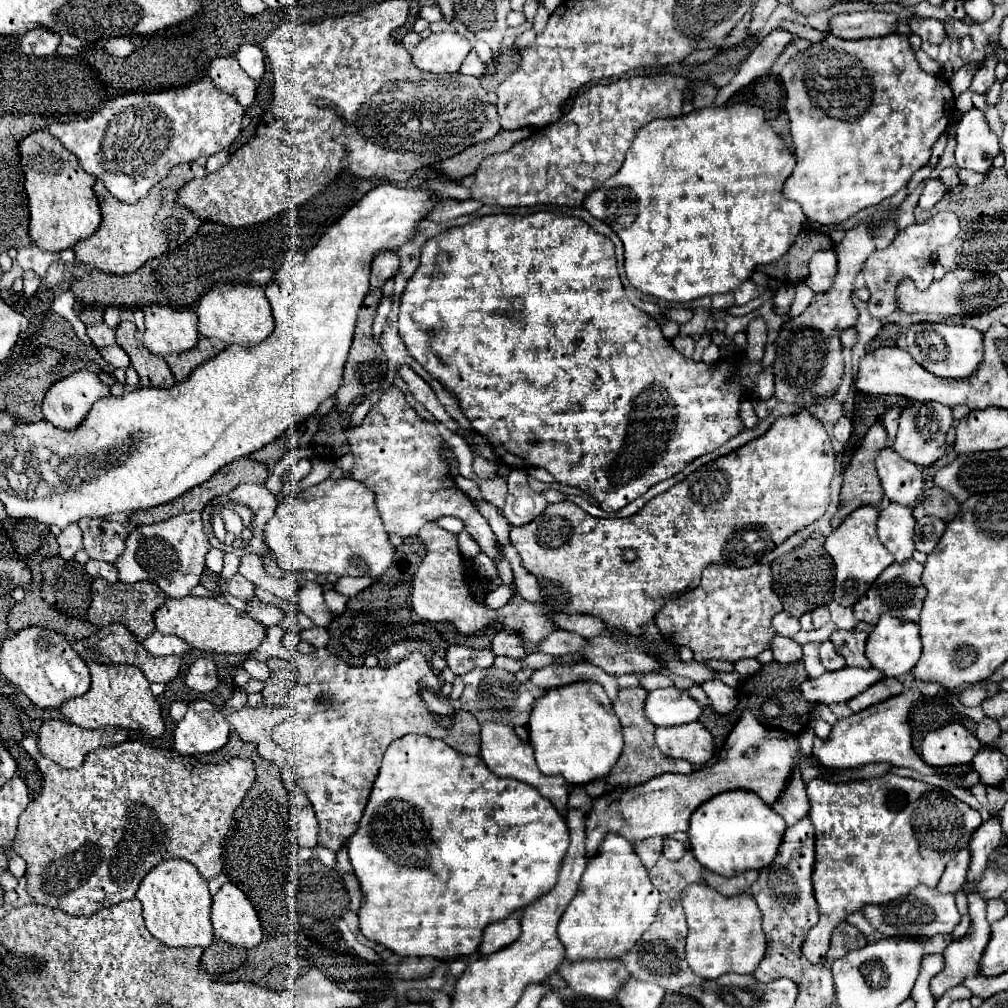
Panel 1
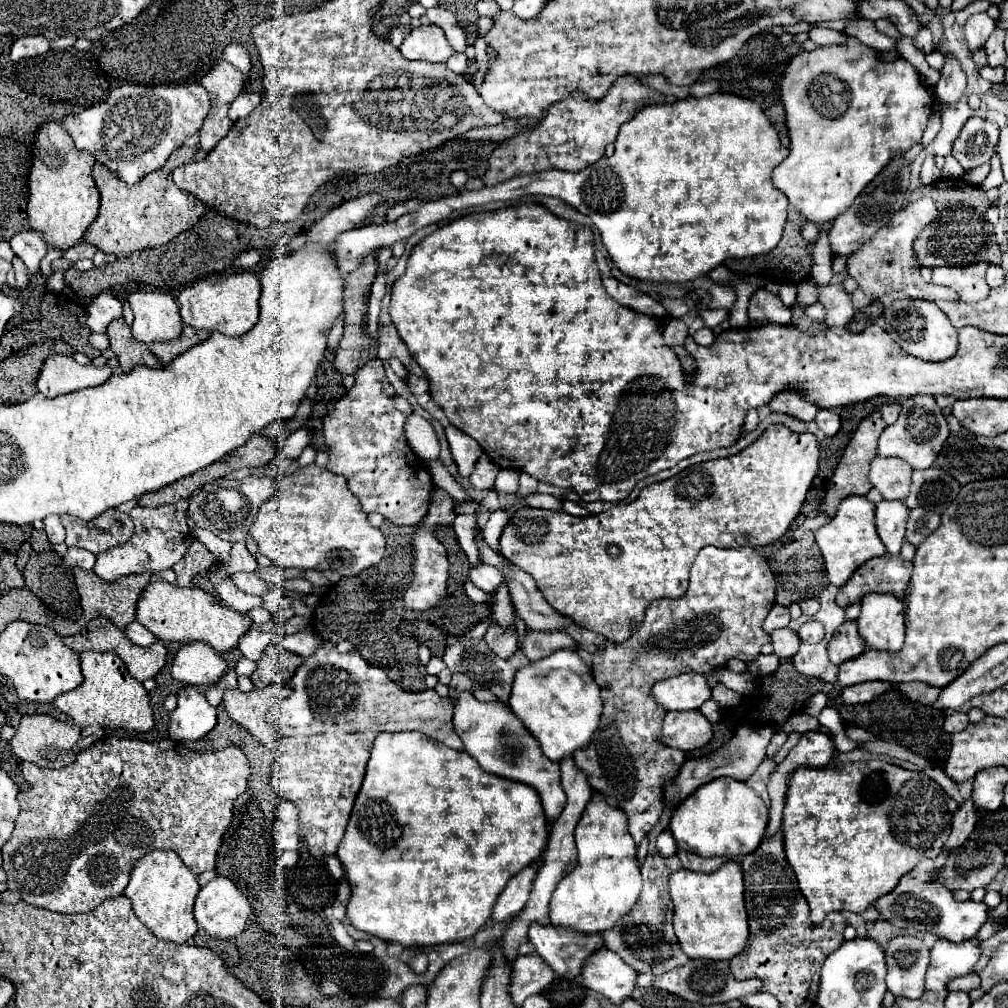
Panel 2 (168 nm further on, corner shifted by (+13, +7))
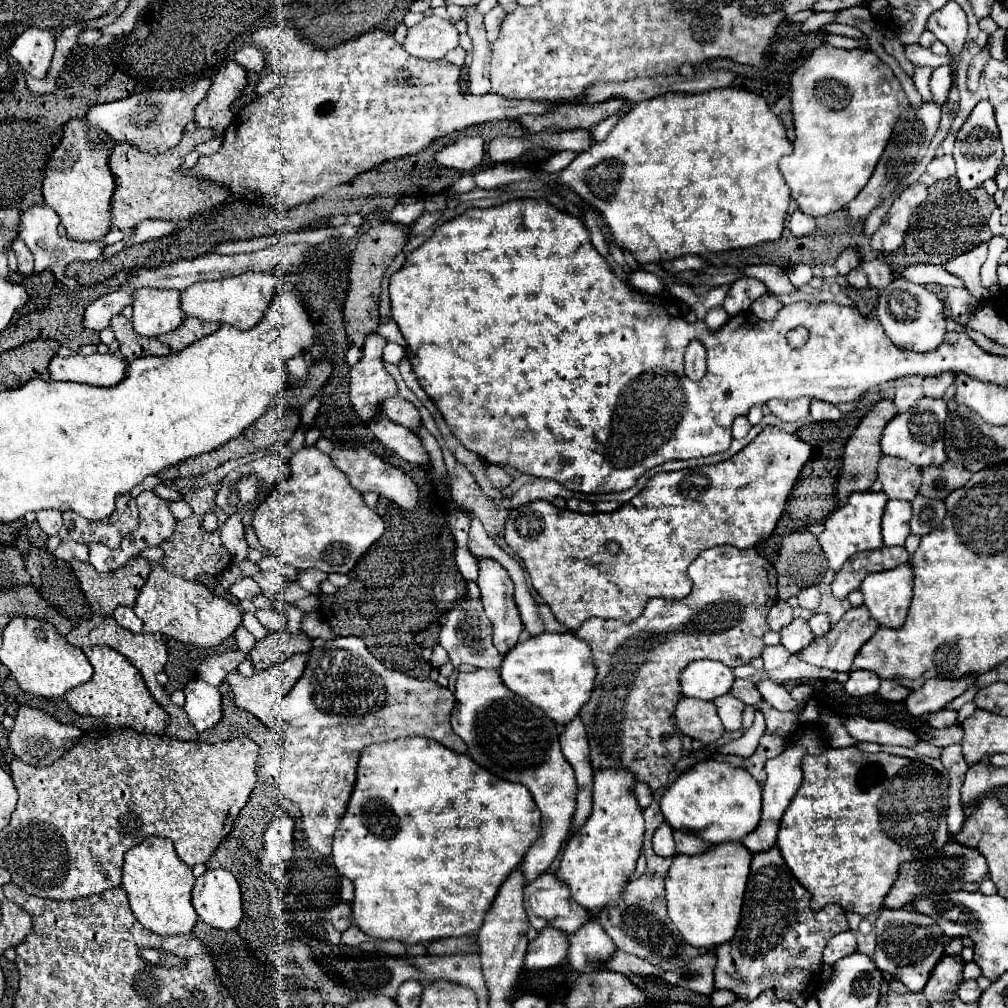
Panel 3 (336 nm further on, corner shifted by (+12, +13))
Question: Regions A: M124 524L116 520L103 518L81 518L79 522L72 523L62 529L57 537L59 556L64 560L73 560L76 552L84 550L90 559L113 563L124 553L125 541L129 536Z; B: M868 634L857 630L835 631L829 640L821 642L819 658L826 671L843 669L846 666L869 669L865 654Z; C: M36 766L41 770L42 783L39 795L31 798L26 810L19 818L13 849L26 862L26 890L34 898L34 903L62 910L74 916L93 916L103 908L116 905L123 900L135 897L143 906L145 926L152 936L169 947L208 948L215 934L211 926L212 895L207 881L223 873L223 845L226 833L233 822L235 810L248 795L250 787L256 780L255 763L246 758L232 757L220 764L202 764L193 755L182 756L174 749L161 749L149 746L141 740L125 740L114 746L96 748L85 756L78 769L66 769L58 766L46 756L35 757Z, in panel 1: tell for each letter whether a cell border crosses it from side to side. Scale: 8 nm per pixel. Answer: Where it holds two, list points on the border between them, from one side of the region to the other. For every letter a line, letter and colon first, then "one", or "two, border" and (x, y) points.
A: two, border (77, 522), (77, 526), (82, 534), (83, 549)
B: two, border (830, 639), (835, 650), (846, 665)
C: two, border (207, 880), (186, 859), (171, 857), (157, 863), (141, 879), (135, 891), (135, 896)

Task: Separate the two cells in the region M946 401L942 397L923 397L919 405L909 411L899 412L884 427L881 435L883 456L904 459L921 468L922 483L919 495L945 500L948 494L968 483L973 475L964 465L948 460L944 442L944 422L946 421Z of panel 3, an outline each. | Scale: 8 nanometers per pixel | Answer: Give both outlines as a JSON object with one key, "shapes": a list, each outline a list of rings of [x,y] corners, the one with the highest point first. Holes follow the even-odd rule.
{"shapes":[[[[923,397],[919,405],[909,411],[899,412],[884,427],[881,435],[883,456],[897,457],[925,468],[931,465],[942,465],[948,460],[944,442],[944,422],[946,421],[946,401],[942,397]]],[[[956,461],[921,468],[922,483],[919,495],[945,500],[948,494],[968,483],[973,475],[969,469]]]]}

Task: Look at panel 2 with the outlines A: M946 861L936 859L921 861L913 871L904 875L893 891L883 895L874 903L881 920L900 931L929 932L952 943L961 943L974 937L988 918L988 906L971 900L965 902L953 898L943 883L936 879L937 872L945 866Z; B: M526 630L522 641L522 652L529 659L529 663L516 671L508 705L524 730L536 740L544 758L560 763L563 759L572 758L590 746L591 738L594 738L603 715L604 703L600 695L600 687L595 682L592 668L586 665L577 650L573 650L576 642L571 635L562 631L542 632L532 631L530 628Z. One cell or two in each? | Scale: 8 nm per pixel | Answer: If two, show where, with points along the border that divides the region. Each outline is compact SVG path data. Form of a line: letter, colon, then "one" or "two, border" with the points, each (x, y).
A: one
B: two, border (572, 650), (559, 649), (538, 661), (529, 662)

